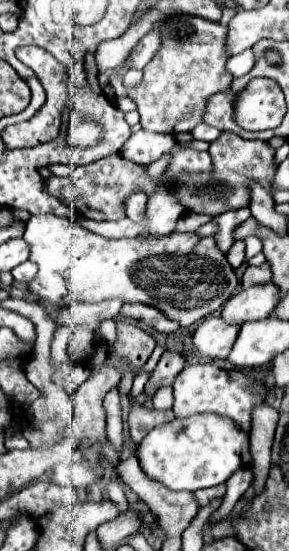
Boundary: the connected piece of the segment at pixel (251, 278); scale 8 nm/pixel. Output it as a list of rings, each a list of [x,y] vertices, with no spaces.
[[[265,262],[263,266],[248,266],[241,278],[241,283],[244,289],[247,289],[255,284],[267,284],[271,282],[271,268]]]

